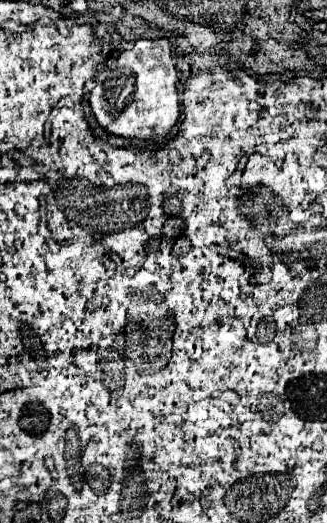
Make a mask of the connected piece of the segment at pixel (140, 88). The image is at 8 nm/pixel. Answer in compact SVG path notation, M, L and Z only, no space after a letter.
M139 37L131 51L117 57L115 71L107 71L105 67L95 77L89 103L97 123L113 135L137 137L143 141L167 137L179 119L177 71L169 39Z

